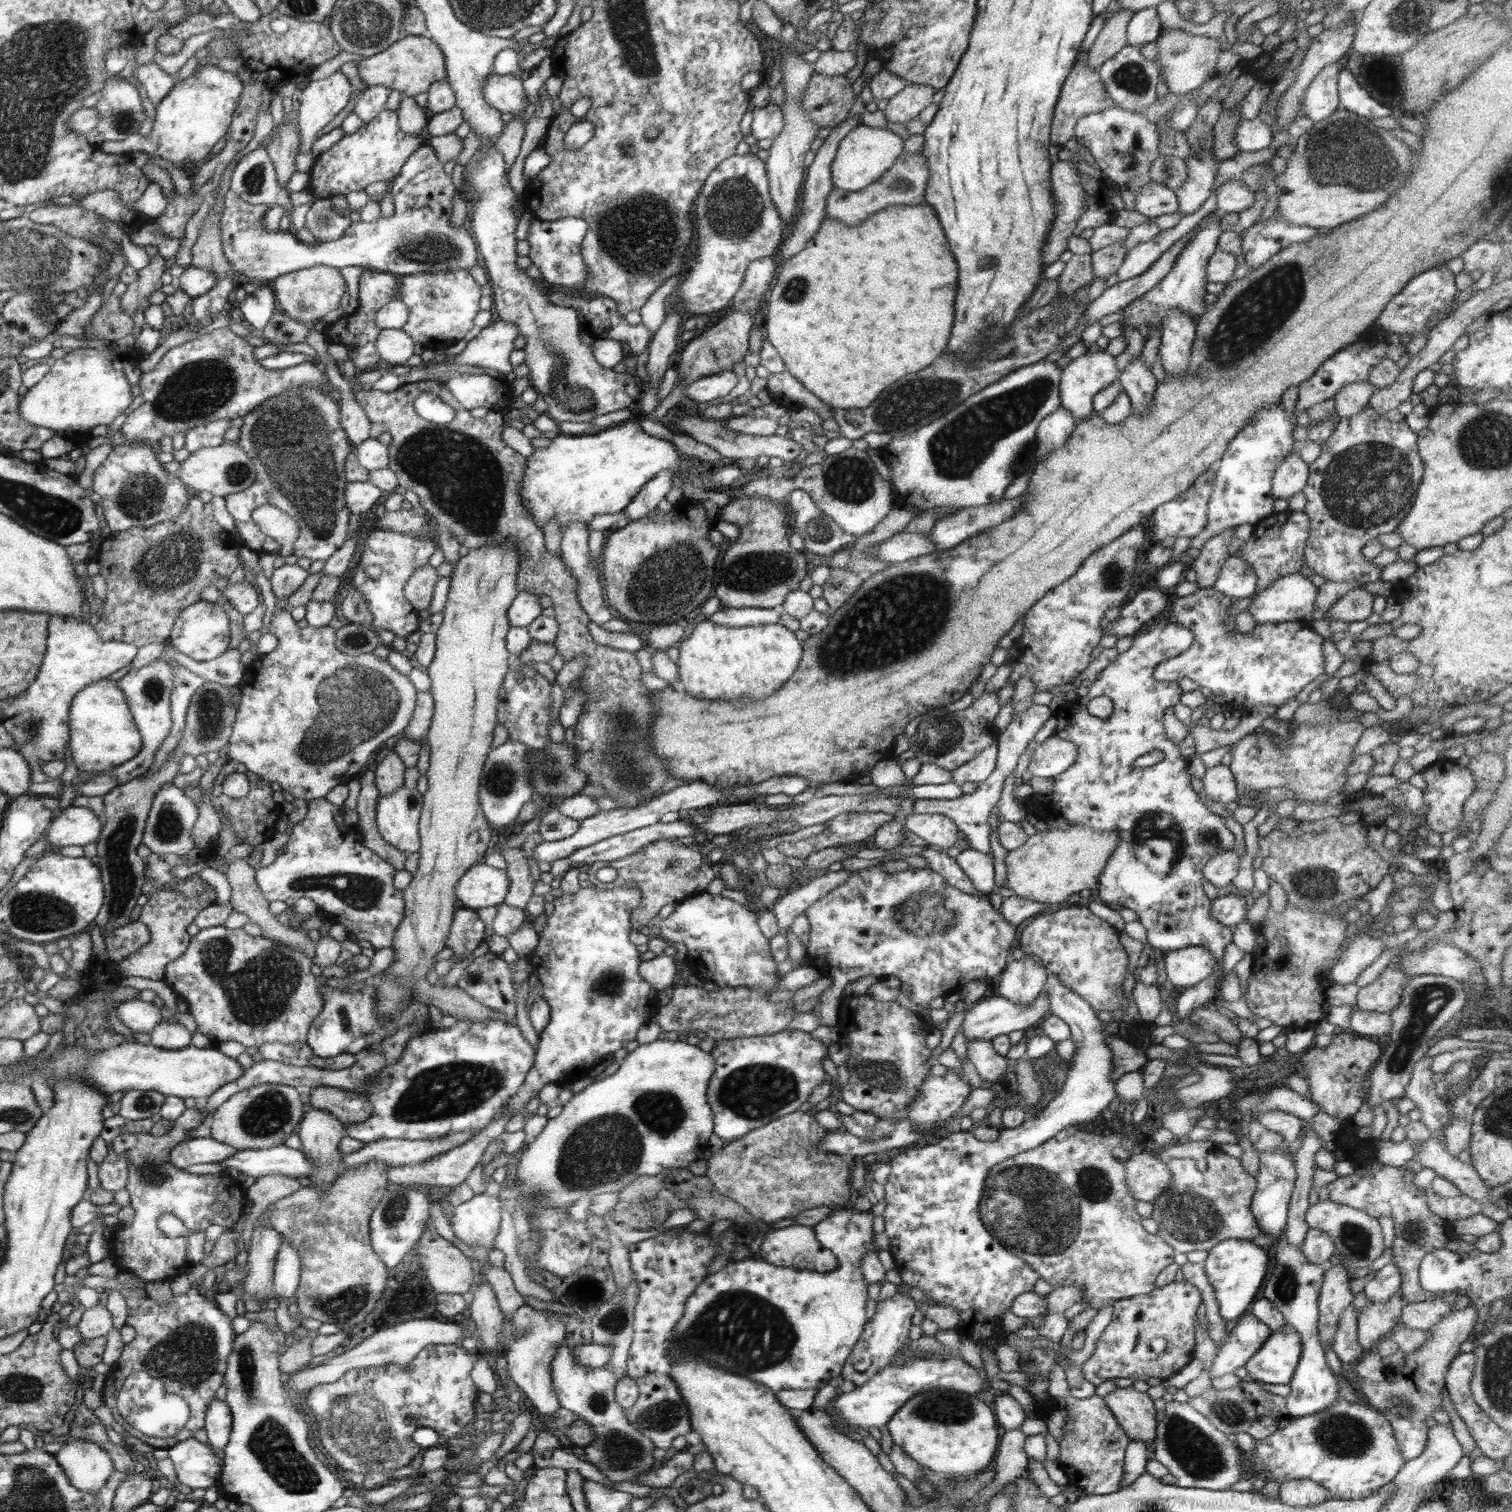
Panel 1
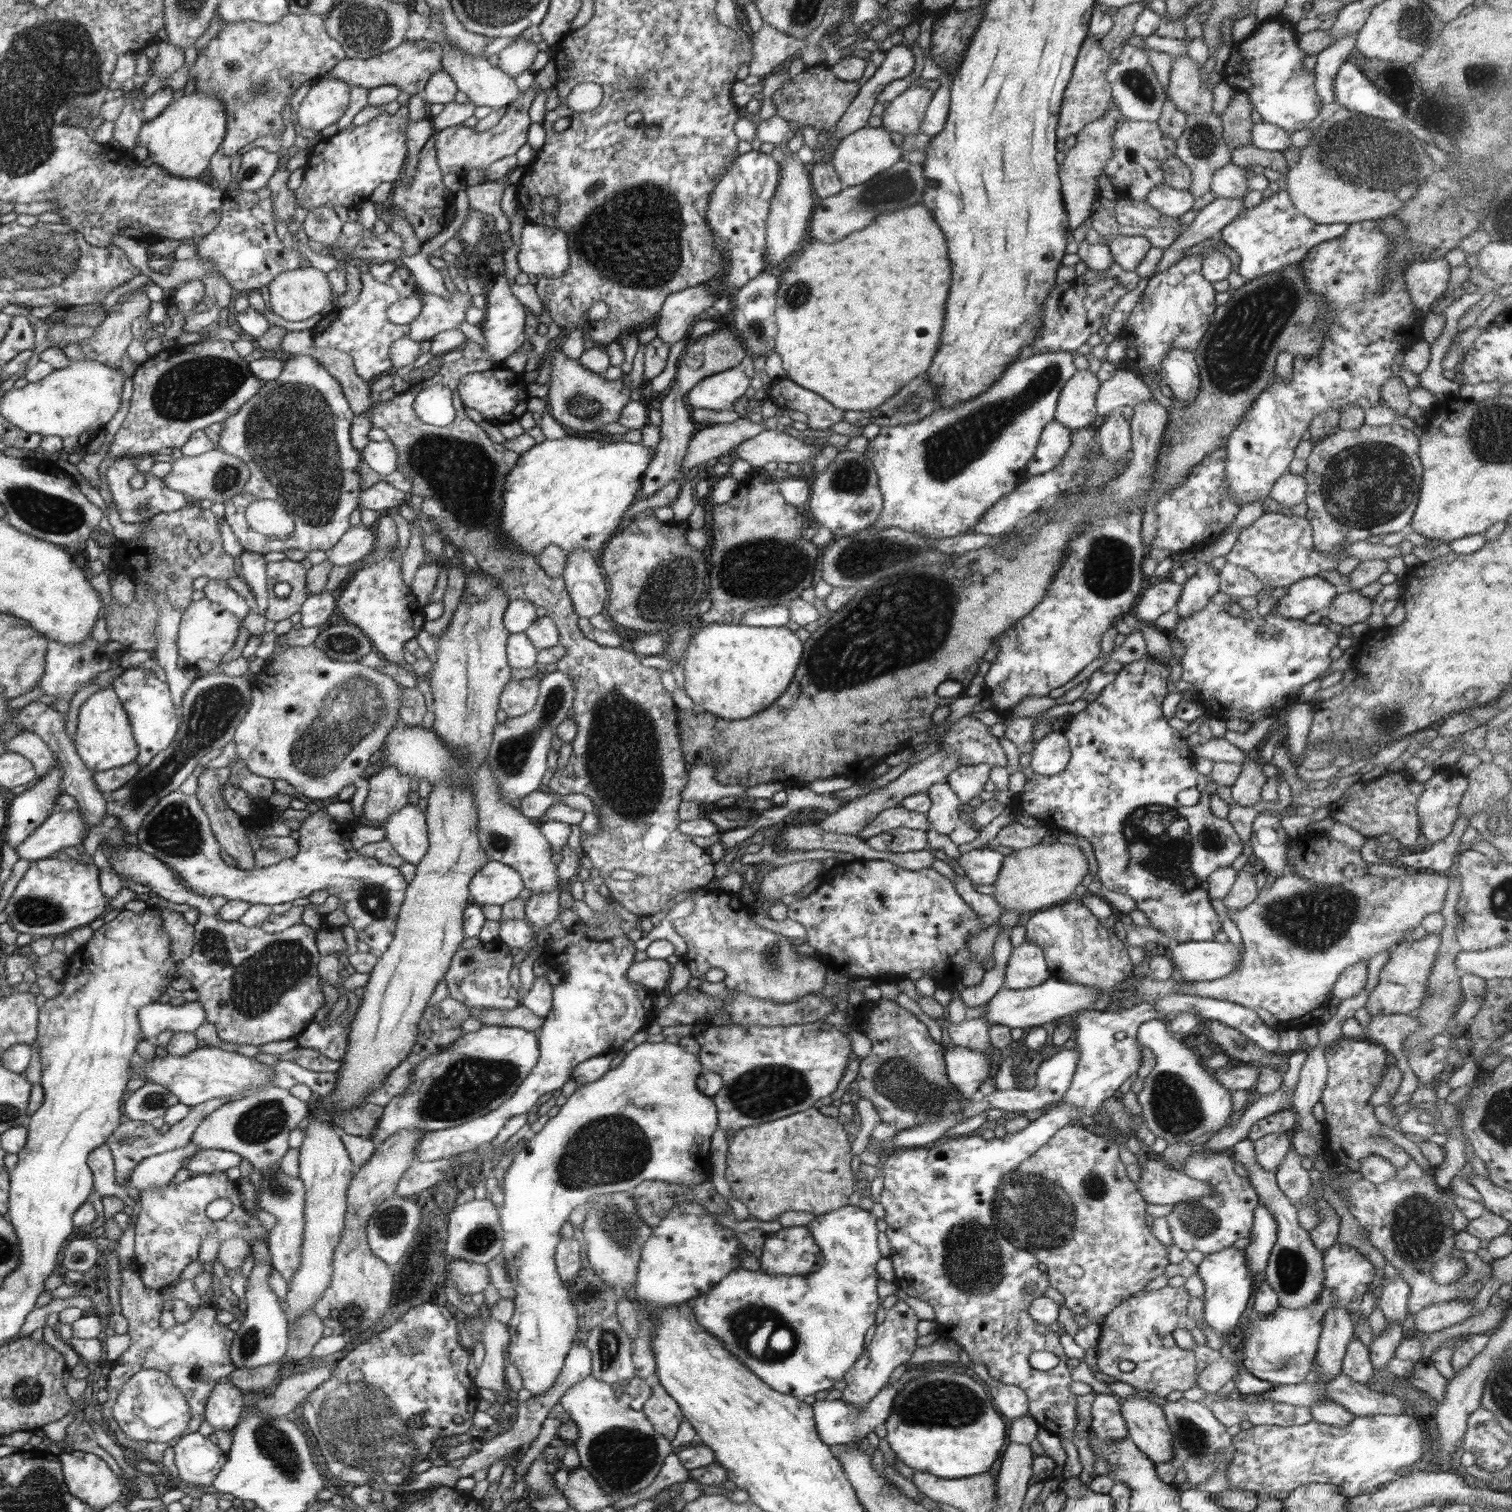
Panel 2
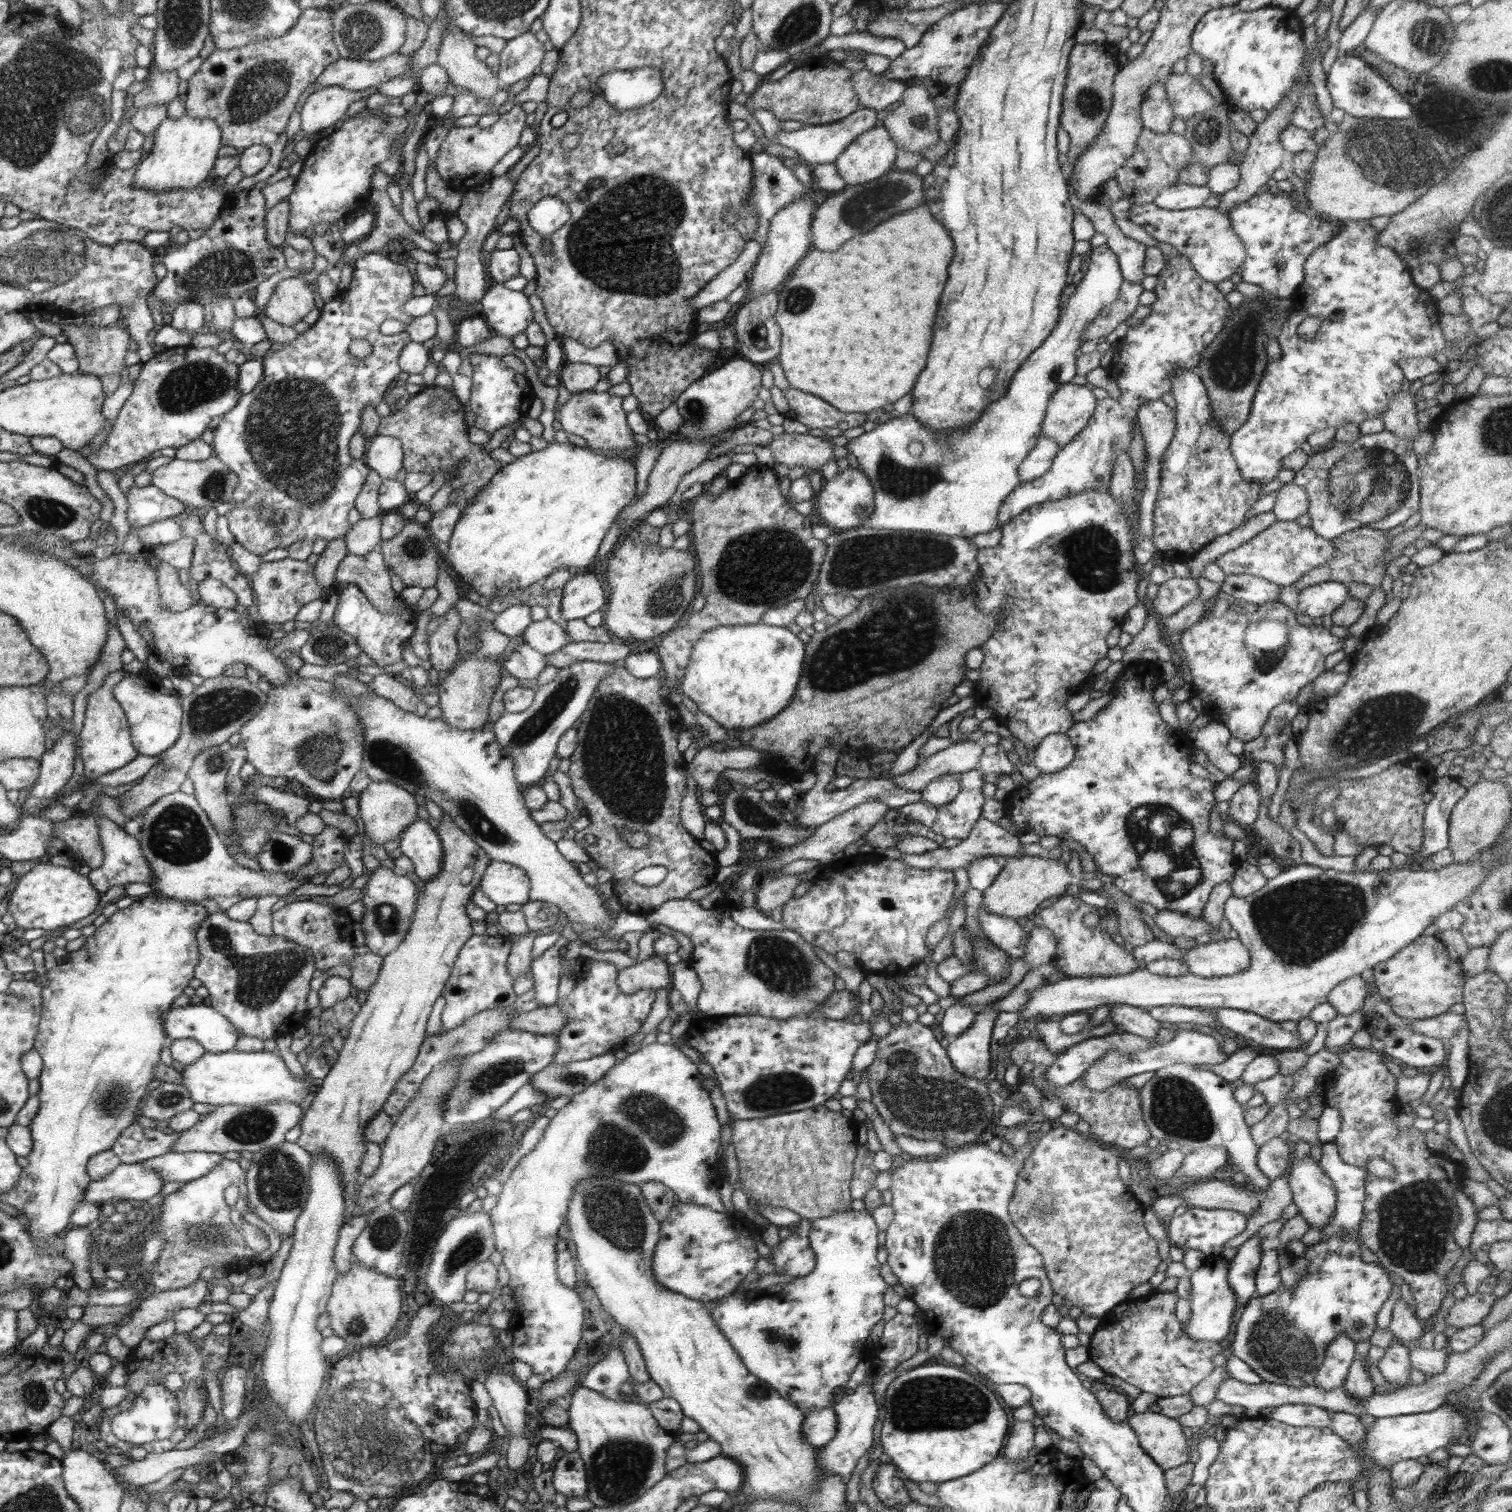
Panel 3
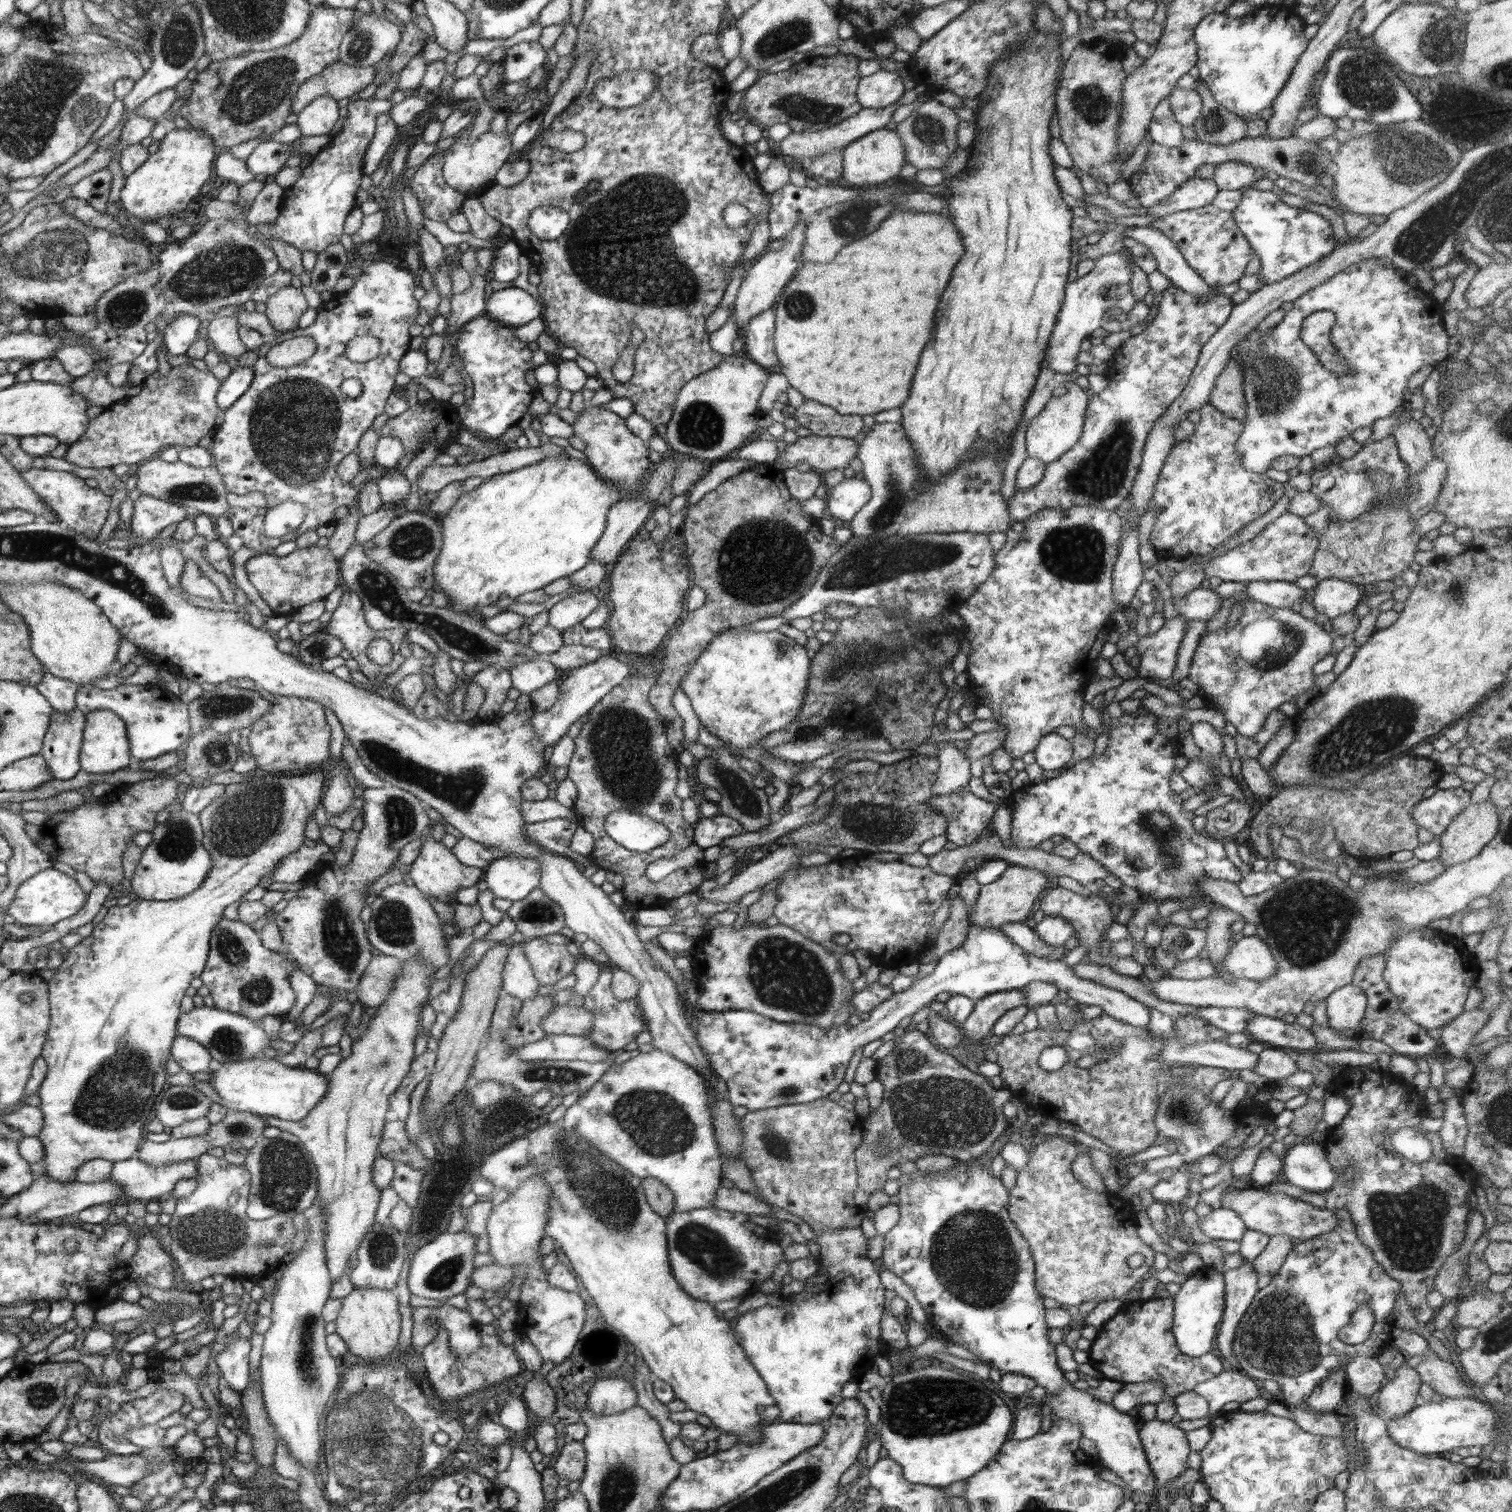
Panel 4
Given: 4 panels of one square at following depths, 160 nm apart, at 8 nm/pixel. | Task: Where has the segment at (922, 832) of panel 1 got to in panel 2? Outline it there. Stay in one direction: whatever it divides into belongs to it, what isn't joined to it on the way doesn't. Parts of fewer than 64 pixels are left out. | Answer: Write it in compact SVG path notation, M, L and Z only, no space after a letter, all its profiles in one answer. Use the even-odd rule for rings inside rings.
M947 782L934 784L926 794L932 801L930 810L926 812L929 830L949 835L961 821L960 816L964 810L962 801Z

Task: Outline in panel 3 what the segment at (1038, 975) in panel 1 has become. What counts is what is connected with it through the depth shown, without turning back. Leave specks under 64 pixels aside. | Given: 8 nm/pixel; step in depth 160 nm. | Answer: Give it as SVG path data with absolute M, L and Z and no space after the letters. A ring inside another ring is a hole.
M1034 925L1027 940L1027 951L1022 956L1030 963L1030 970L1054 960L1057 942L1048 927Z

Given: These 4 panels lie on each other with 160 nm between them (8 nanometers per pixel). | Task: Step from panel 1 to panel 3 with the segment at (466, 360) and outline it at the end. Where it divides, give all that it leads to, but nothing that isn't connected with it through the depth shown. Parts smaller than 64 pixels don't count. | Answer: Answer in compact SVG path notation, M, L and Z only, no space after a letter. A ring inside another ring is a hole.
M498 283L492 286L478 304L480 315L494 335L514 338L533 323L534 314L529 297Z

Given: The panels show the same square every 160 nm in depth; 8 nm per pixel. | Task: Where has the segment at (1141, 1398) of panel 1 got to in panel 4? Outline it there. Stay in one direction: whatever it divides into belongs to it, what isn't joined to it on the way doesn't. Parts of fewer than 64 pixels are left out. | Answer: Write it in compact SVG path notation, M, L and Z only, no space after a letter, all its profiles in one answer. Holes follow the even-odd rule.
M1158 1419L1150 1421L1142 1420L1142 1428L1139 1430L1139 1437L1143 1444L1150 1470L1156 1477L1156 1484L1158 1487L1171 1484L1173 1480L1176 1480L1183 1472L1188 1470L1188 1463L1186 1460L1188 1454L1190 1454L1191 1448L1185 1431L1180 1429L1178 1425L1172 1425L1169 1422L1162 1422Z

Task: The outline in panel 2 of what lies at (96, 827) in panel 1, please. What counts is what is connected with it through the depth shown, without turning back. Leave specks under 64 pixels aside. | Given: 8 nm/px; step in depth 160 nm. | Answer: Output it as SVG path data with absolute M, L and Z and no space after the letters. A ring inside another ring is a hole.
M78 809L71 812L56 810L21 845L15 846L15 851L19 858L31 862L50 858L62 848L82 844L88 834L86 827L89 826Z

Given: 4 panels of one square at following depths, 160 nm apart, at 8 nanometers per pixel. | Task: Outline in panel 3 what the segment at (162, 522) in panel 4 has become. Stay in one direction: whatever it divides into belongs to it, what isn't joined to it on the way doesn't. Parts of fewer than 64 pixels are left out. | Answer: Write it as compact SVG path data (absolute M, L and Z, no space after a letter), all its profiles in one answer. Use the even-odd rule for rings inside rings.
M135 484L126 495L128 501L127 520L132 529L150 526L159 520L176 517L189 512L188 506L172 498L151 484L137 487Z

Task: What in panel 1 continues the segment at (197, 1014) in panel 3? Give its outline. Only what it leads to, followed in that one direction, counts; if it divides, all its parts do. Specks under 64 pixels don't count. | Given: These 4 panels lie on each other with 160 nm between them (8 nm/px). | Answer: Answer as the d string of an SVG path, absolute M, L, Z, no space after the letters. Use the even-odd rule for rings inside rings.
M141 999L124 1001L113 1007L116 1016L134 1032L152 1032L163 1020L163 1008Z

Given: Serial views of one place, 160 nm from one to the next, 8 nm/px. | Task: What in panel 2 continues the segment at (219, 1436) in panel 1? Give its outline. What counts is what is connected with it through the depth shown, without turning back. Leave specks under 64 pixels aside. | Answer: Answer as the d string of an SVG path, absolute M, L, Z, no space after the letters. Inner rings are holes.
M229 1377L222 1379L209 1397L206 1420L215 1430L232 1431L245 1410L244 1395L243 1390L231 1384Z

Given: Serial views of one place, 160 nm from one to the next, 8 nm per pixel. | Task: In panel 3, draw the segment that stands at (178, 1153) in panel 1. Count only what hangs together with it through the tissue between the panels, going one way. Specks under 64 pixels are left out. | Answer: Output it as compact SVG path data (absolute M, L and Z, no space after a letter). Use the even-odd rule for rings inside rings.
M121 1162L103 1179L89 1182L84 1202L102 1205L124 1199L136 1204L144 1200L155 1203L163 1185L159 1174L151 1168L144 1168L143 1163L127 1165Z

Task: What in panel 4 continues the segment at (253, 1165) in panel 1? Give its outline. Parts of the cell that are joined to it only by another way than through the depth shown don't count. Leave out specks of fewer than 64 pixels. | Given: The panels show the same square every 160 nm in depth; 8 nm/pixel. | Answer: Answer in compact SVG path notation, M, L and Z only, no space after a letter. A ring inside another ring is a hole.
M130 1158L113 1163L108 1179L121 1186L123 1198L118 1198L117 1203L123 1203L129 1200L158 1200L161 1194L170 1192L179 1180L196 1176L197 1158L166 1166L150 1166L143 1160Z

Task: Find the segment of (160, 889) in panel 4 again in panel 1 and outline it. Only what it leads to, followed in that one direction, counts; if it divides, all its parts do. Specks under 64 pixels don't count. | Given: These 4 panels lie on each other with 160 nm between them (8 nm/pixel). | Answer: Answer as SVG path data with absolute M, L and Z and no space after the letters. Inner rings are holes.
M166 783L162 786L162 789L154 795L149 819L145 822L144 840L141 844L156 854L193 855L195 853L195 840L191 830L198 820L198 808L194 804L194 800L190 800L182 789L177 788L172 783ZM326 798L313 799L308 802L308 814L292 828L285 852L266 868L258 868L255 880L263 897L270 901L285 901L288 898L311 898L319 906L321 912L328 912L336 918L336 922L344 924L349 938L368 940L374 950L388 948L393 945L393 936L404 920L405 899L403 891L393 884L398 872L388 859L380 858L363 841L363 832L359 825L346 818L346 806L336 806Z

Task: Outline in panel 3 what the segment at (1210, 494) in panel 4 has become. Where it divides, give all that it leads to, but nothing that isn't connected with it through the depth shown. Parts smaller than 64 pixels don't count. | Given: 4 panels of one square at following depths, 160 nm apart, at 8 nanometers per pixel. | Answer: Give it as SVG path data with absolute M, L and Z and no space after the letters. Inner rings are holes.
M1181 367L1172 377L1172 391L1177 405L1176 430L1162 455L1160 484L1153 510L1153 544L1165 560L1183 562L1191 559L1207 543L1216 537L1230 534L1246 520L1248 510L1263 496L1262 485L1248 482L1240 472L1234 455L1230 450L1231 434L1225 431L1213 417L1212 405L1207 396L1206 386L1202 383L1196 369Z

